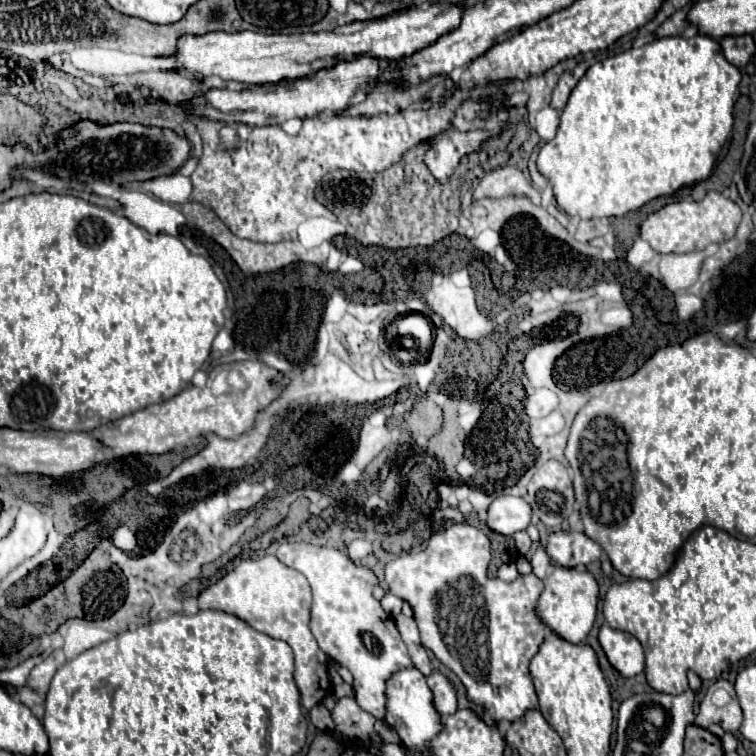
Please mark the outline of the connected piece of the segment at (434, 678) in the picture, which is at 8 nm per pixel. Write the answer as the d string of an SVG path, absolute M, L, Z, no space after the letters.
M432 672L428 676L428 686L434 692L434 704L436 710L444 716L454 714L456 712L456 688L452 686L452 682L442 674L442 672Z

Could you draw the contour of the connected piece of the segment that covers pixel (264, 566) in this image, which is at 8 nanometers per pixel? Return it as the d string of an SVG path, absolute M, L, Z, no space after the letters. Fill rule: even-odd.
M266 554L260 560L244 560L240 562L232 572L228 572L222 580L218 580L216 584L208 586L206 590L200 592L198 596L198 604L202 610L222 610L228 614L238 616L240 620L248 622L254 630L268 634L270 638L282 640L286 644L290 644L292 652L294 652L294 660L296 660L296 684L300 690L300 702L306 710L310 710L312 706L316 706L324 696L330 694L332 690L332 682L328 676L328 656L320 650L320 646L316 644L316 638L310 632L310 606L312 606L312 592L308 586L308 580L298 572L292 570L288 566L284 566L276 556Z

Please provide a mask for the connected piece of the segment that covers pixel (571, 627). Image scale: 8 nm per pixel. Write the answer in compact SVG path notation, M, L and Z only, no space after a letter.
M556 566L554 572L544 580L544 592L540 594L540 602L538 602L540 618L552 628L552 632L562 636L564 640L572 644L580 644L588 636L594 624L598 594L600 594L598 584L588 570Z

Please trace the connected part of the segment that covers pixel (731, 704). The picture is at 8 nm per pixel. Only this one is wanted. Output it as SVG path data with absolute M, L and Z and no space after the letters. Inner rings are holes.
M724 678L712 682L696 716L696 724L702 728L708 728L712 722L720 724L728 732L736 732L742 722L742 708L738 704L734 686Z

